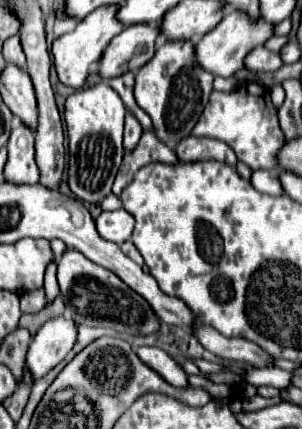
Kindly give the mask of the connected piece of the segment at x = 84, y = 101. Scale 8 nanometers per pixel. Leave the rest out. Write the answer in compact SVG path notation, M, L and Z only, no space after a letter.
M98 83L88 89L80 89L66 99L66 127L68 127L68 185L72 193L88 203L100 203L110 191L112 181L124 157L122 131L124 131L126 107L118 93L108 83Z

